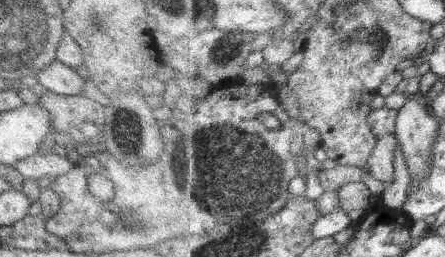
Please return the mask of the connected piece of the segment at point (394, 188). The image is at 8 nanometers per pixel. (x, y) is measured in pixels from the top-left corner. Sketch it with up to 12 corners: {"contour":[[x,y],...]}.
{"contour":[[401,145],[394,150],[394,180],[384,186],[379,200],[402,209],[411,176]]}

